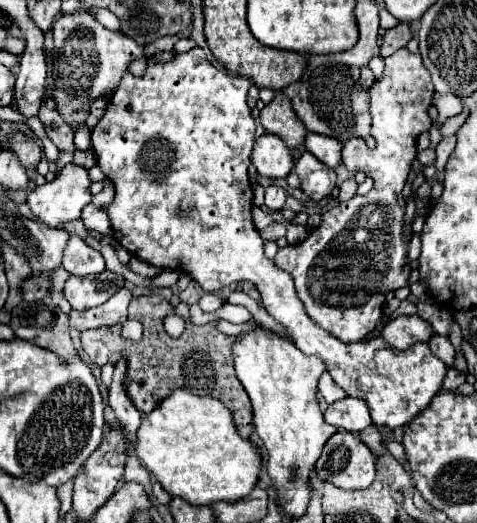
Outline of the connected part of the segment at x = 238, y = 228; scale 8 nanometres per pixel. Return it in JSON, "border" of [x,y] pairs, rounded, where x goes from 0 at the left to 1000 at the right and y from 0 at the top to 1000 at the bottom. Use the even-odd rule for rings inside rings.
{"border":[[[409,88],[400,92],[396,99],[388,103],[367,103],[354,119],[321,119],[321,115],[308,115],[308,138],[300,149],[279,149],[270,138],[266,138],[266,149],[258,149],[258,164],[241,176],[241,184],[233,184],[229,191],[229,203],[220,210],[220,222],[216,229],[208,229],[208,237],[191,249],[191,283],[203,298],[203,317],[212,321],[212,329],[237,348],[241,356],[241,382],[224,394],[224,409],[229,409],[229,421],[233,421],[233,436],[237,436],[237,451],[245,455],[245,463],[270,482],[279,486],[283,493],[325,509],[325,512],[338,512],[338,516],[371,516],[371,520],[384,520],[392,528],[400,528],[426,554],[434,558],[451,558],[451,554],[463,554],[480,543],[497,543],[497,539],[530,539],[539,547],[539,554],[547,558],[547,574],[551,574],[551,585],[556,593],[585,616],[597,623],[610,654],[635,673],[635,677],[652,677],[652,681],[665,681],[681,692],[686,700],[686,711],[694,715],[694,723],[702,727],[702,734],[711,742],[719,742],[727,750],[727,757],[740,757],[740,761],[757,761],[769,769],[774,776],[774,788],[778,788],[778,799],[786,811],[803,811],[803,815],[824,815],[824,818],[841,818],[841,815],[853,815],[887,780],[895,780],[908,765],[908,757],[920,753],[925,746],[925,730],[929,730],[929,715],[937,711],[937,700],[899,669],[899,658],[895,654],[874,654],[866,658],[862,665],[853,665],[849,673],[841,669],[828,669],[820,662],[811,662],[811,654],[790,642],[782,650],[761,650],[761,654],[744,654],[744,658],[719,658],[711,654],[702,642],[686,639],[677,627],[665,627],[656,623],[656,616],[644,608],[639,593],[635,593],[635,581],[627,577],[623,570],[623,558],[618,558],[618,543],[614,543],[614,532],[610,524],[602,524],[597,516],[585,516],[577,509],[572,497],[556,493],[551,486],[551,455],[543,451],[543,444],[535,440],[530,432],[530,421],[526,421],[526,398],[530,398],[530,359],[526,359],[526,348],[522,348],[522,294],[526,294],[526,283],[530,283],[530,272],[535,272],[535,233],[526,226],[526,210],[514,195],[518,187],[518,176],[522,176],[522,164],[526,157],[518,149],[501,149],[501,145],[472,145],[463,134],[451,134],[451,126],[430,111],[430,99]],[[761,723],[769,727],[769,738],[761,742]]]}

